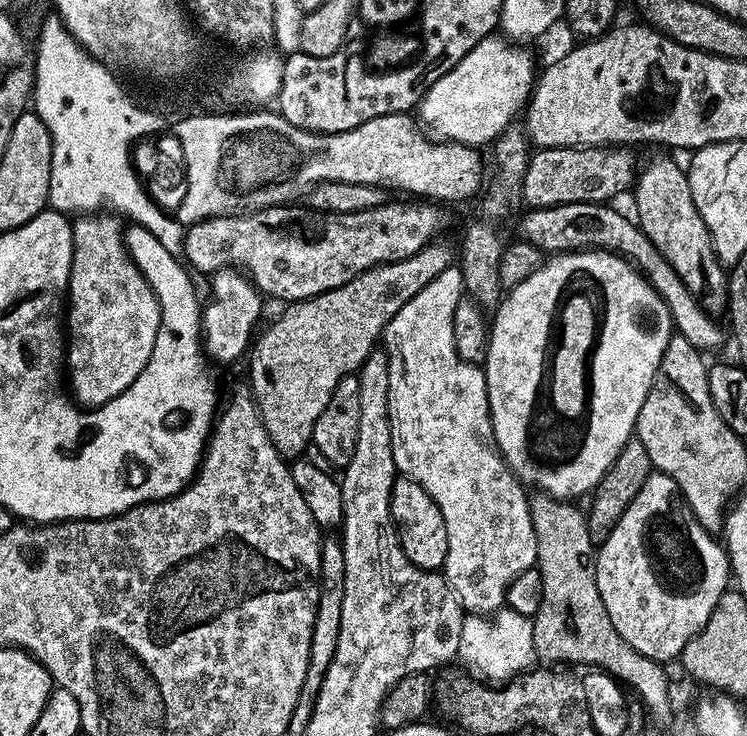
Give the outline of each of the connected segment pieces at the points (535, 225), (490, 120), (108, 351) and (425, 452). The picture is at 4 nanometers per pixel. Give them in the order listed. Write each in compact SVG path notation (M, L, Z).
M570 202L562 206L550 206L549 208L534 208L525 211L525 216L520 220L519 235L528 240L535 248L546 254L563 254L577 250L605 250L615 252L631 262L637 272L644 275L648 284L654 286L654 290L666 302L666 306L672 315L675 331L686 338L701 353L709 354L726 340L726 332L713 313L708 312L700 305L694 293L682 282L682 278L674 272L674 266L662 256L662 250L646 238L646 234L640 229L635 219L623 216L612 209L608 202L591 204L590 202Z
M504 38L496 39L478 42L470 54L450 71L439 73L429 83L433 84L423 89L418 120L426 128L428 124L427 131L433 137L473 146L491 145L513 123L516 111L518 114L527 105L538 68L532 65L532 56L524 49L527 47Z
M84 214L79 217L80 221L72 224L72 265L68 268L68 300L66 296L66 380L70 385L71 395L77 405L85 409L101 408L106 402L118 398L142 374L146 362L150 362L150 354L154 350L154 342L158 338L158 326L160 325L160 307L158 298L152 287L146 282L142 270L133 262L132 256L128 253L128 247L124 245L125 225L121 217L116 214Z
M453 266L442 270L434 282L422 286L414 298L390 318L390 322L384 327L382 337L382 351L388 355L388 369L390 370L390 438L392 439L392 453L396 463L397 473L411 476L438 502L438 510L442 510L442 518L446 518L446 538L448 539L448 549L446 550L446 562L442 569L442 575L448 581L450 587L456 591L456 596L465 609L472 614L491 614L501 611L505 607L508 598L508 587L518 574L530 570L536 562L536 535L534 534L534 522L530 518L530 506L528 505L530 496L525 485L517 479L515 473L511 471L504 457L500 455L499 448L496 447L494 430L492 429L492 415L488 405L488 387L484 377L483 367L479 364L471 364L469 360L464 360L458 354L456 343L454 342L454 310L460 304L465 295L464 279L459 267Z

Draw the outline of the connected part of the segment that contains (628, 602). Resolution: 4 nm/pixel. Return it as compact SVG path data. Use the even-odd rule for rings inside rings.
M653 470L613 532L604 544L599 545L594 559L602 606L606 606L610 622L614 622L614 630L618 630L618 634L622 634L622 638L638 650L638 654L661 662L675 660L683 653L686 642L690 642L690 638L706 626L710 610L714 610L718 598L722 598L730 584L725 545L715 544L712 540L715 540L713 533L707 532L698 518L694 518L674 478Z

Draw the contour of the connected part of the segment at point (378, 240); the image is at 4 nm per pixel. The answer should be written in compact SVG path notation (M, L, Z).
M386 202L382 206L374 206L370 210L358 210L350 214L338 214L337 212L315 212L313 208L307 206L277 206L274 208L263 208L257 212L245 212L234 216L211 216L205 220L199 220L196 224L187 225L184 234L184 250L182 253L183 259L187 265L194 269L197 268L200 272L213 274L220 268L231 268L239 266L246 273L255 285L257 291L265 297L273 296L276 300L284 300L283 302L295 302L297 300L308 300L312 296L322 294L326 290L334 290L338 286L346 286L346 282L350 282L350 278L354 278L360 272L370 270L379 264L389 264L390 262L398 262L402 258L410 258L414 254L418 254L418 250L422 250L426 245L433 243L437 239L436 236L440 232L440 227L444 224L443 207L437 206L432 202L412 202L416 204L392 204Z

